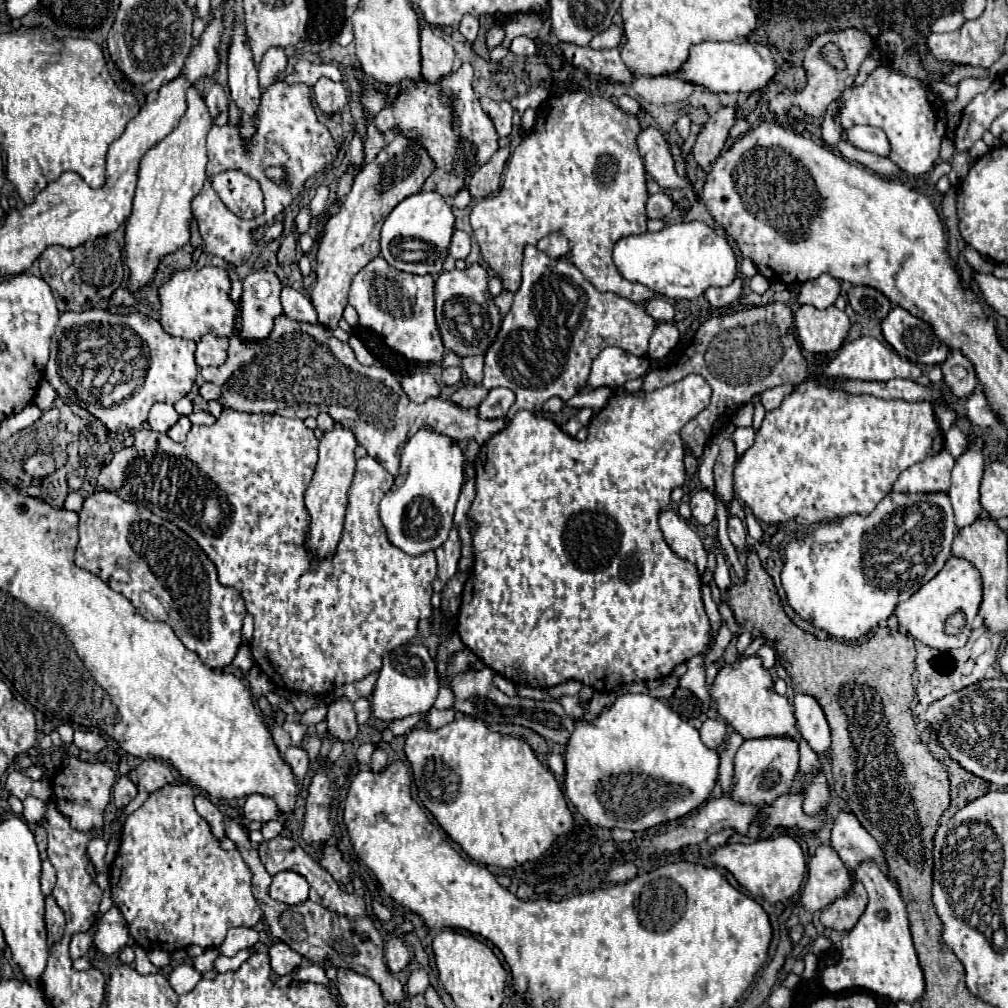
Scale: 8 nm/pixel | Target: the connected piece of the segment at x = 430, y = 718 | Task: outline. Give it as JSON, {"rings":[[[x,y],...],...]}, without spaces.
{"rings":[[[433,707],[433,709],[427,711],[427,725],[431,729],[439,729],[439,727],[451,723],[455,719],[455,715],[457,715],[457,711],[453,707],[451,709],[443,709],[443,711],[439,711],[439,709]]]}

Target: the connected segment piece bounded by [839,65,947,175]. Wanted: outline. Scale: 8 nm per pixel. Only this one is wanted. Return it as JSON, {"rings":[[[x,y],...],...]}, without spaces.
{"rings":[[[879,65],[861,87],[845,89],[841,99],[843,99],[843,107],[841,107],[841,115],[839,115],[841,127],[851,129],[853,125],[873,125],[873,127],[883,129],[891,141],[889,159],[895,161],[901,171],[905,171],[909,175],[921,175],[939,163],[939,145],[945,135],[945,123],[947,123],[945,121],[945,103],[931,89],[923,87],[921,81],[899,75],[889,65]]]}

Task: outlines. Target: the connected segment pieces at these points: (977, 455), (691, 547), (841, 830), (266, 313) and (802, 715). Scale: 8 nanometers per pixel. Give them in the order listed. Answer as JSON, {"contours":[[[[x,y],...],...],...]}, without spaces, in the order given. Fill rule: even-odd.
{"contours":[[[[971,439],[967,453],[953,467],[949,497],[955,509],[955,523],[959,529],[973,525],[983,515],[983,507],[979,503],[979,483],[985,469],[981,447],[983,445],[979,441]]],[[[663,511],[659,517],[659,527],[665,535],[667,545],[673,549],[675,555],[681,559],[687,559],[693,563],[699,571],[699,575],[705,573],[707,553],[703,547],[703,541],[697,537],[697,533],[685,523],[685,519],[679,519],[675,511]]],[[[841,813],[835,823],[833,823],[833,833],[831,833],[831,843],[833,849],[839,853],[841,861],[847,865],[849,871],[855,871],[857,865],[871,857],[881,871],[887,873],[887,863],[883,857],[881,847],[877,841],[861,827],[857,817],[853,813]]],[[[255,271],[243,279],[243,329],[239,331],[239,337],[243,337],[243,341],[261,341],[263,337],[271,335],[275,317],[283,313],[279,301],[281,289],[283,285],[279,277],[271,271]]],[[[795,695],[793,709],[797,719],[797,729],[801,737],[809,743],[809,747],[815,753],[829,751],[831,735],[829,735],[829,727],[819,703],[811,695]]]]}

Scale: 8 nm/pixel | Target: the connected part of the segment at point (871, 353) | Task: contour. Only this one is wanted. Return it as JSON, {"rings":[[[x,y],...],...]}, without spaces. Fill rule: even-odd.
{"rings":[[[859,337],[855,341],[845,343],[837,357],[823,369],[825,377],[849,377],[849,379],[859,379],[859,381],[891,381],[895,377],[903,379],[917,379],[921,375],[921,369],[915,363],[903,361],[891,347],[885,347],[881,341],[875,337]]]}

